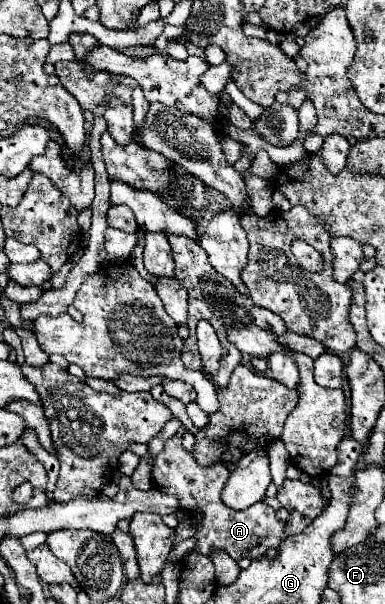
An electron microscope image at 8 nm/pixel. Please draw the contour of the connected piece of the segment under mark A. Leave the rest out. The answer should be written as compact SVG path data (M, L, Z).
M176 433L170 437L162 449L162 453L154 459L154 469L152 469L152 481L158 491L166 495L174 495L180 501L180 509L188 513L188 517L194 519L194 509L200 509L200 519L198 519L198 529L196 529L196 545L194 553L202 555L212 555L216 549L226 551L230 557L238 559L258 559L264 557L268 549L276 549L282 539L288 537L286 533L286 521L280 521L276 517L276 509L268 507L264 501L248 507L246 511L234 511L228 505L222 503L220 495L230 477L230 469L222 463L212 465L212 467L200 467L192 453L182 447L182 437Z

